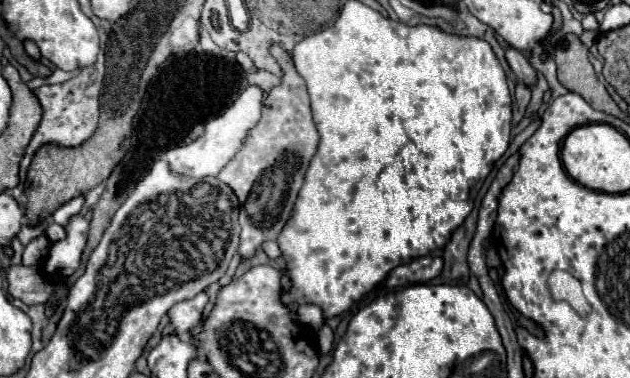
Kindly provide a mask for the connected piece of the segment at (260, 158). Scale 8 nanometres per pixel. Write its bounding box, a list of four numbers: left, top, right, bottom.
[217,43,319,257]

